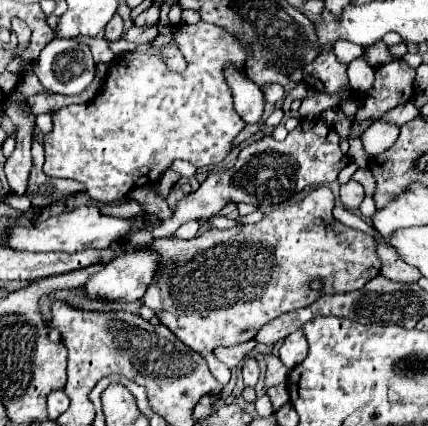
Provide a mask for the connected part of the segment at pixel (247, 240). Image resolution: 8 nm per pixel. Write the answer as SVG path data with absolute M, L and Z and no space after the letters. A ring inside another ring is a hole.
M320 186L298 204L266 212L258 224L246 224L232 230L204 230L192 240L178 240L176 236L156 238L150 248L156 250L162 260L154 282L144 294L144 304L156 310L160 322L168 326L180 342L202 354L212 376L220 384L226 384L230 380L230 368L216 362L212 354L216 346L236 346L248 342L264 324L278 318L280 314L306 308L322 294L344 294L358 290L380 274L380 260L376 258L374 238L338 222L332 216L332 208L332 190L328 186ZM316 278L324 282L322 290L314 290L310 286Z

